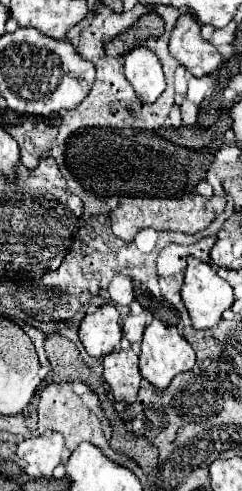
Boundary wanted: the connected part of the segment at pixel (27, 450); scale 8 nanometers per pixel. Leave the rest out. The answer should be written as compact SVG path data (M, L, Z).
M46 431L40 437L30 437L18 443L16 455L30 465L36 465L42 475L50 475L62 461L64 439L58 431Z

